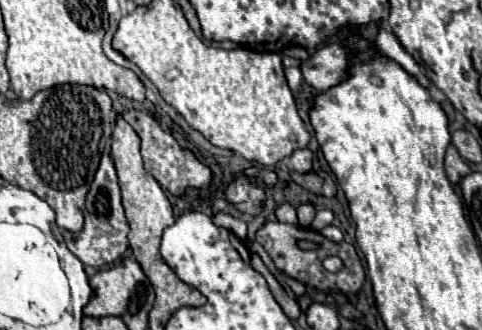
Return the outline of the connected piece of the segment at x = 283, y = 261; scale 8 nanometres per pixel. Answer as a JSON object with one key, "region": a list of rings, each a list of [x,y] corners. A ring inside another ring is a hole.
{"region":[[[265,222],[257,234],[255,234],[255,240],[269,252],[269,256],[273,258],[275,266],[289,278],[305,284],[305,286],[311,286],[315,290],[341,290],[341,292],[347,292],[349,286],[351,286],[351,276],[353,276],[353,290],[359,292],[361,286],[363,286],[363,280],[365,280],[365,272],[361,268],[361,260],[355,252],[355,248],[351,246],[351,252],[345,252],[341,258],[343,258],[343,264],[345,268],[339,272],[339,274],[329,274],[323,266],[321,266],[321,260],[325,256],[331,256],[331,254],[339,254],[341,248],[337,250],[335,242],[323,238],[319,232],[313,232],[311,228],[299,228],[299,226],[293,226],[293,224],[281,224],[281,222]],[[301,240],[309,240],[313,242],[317,248],[315,250],[301,250],[299,248],[299,242]]]}

